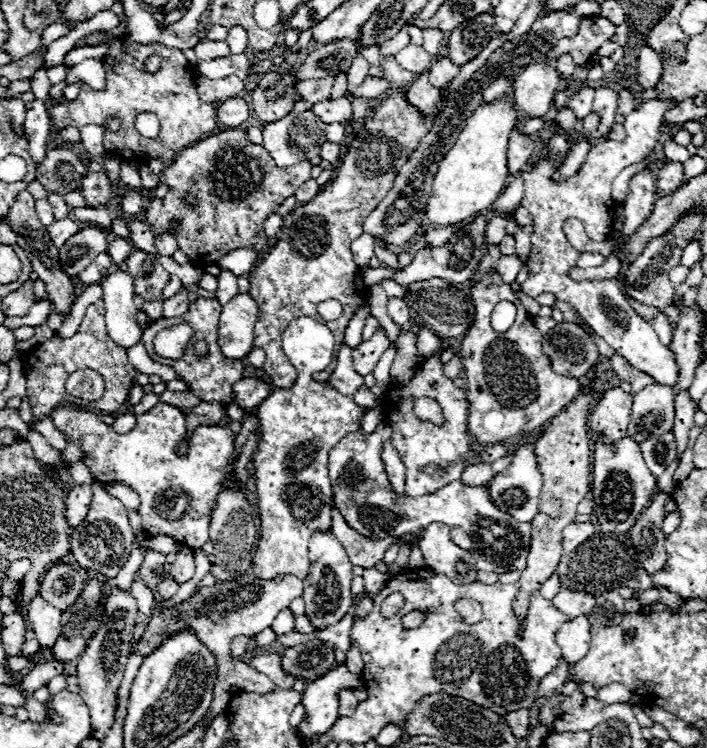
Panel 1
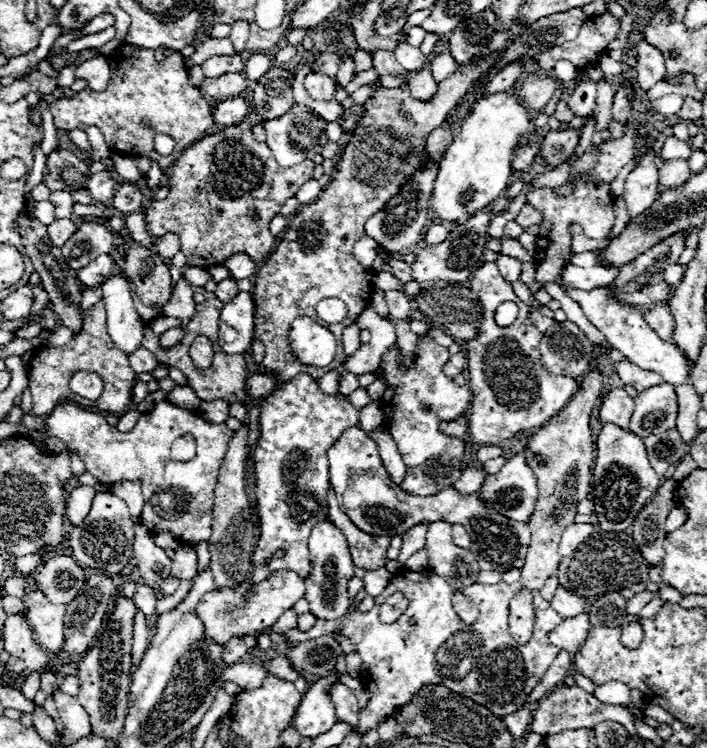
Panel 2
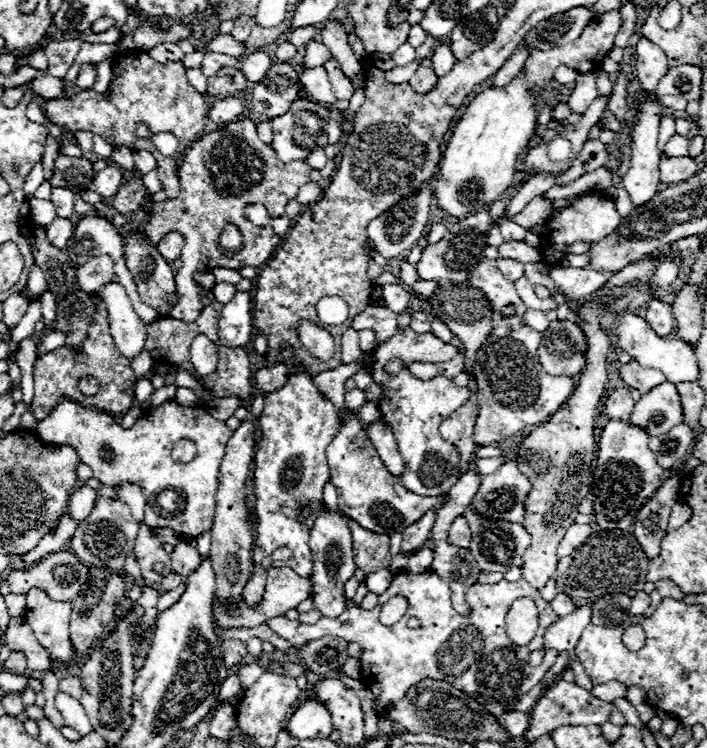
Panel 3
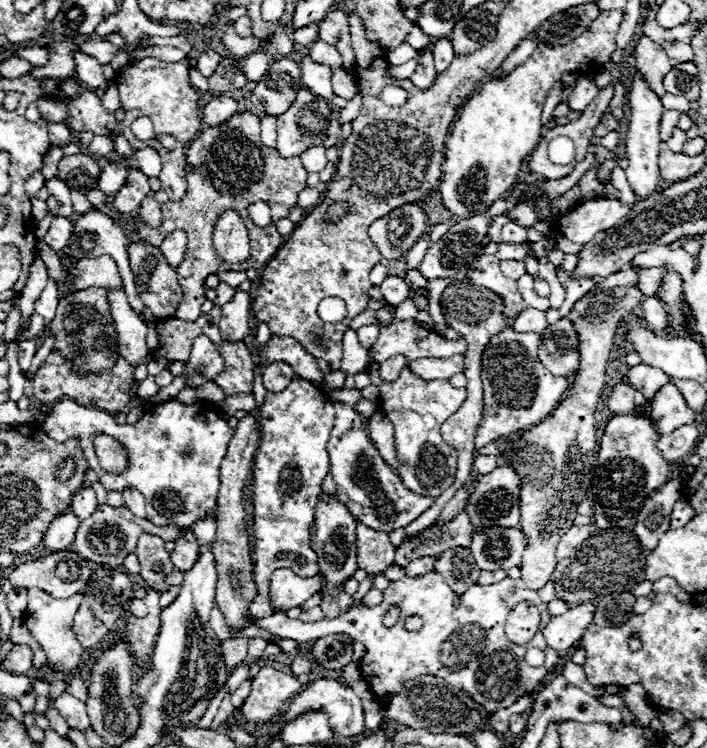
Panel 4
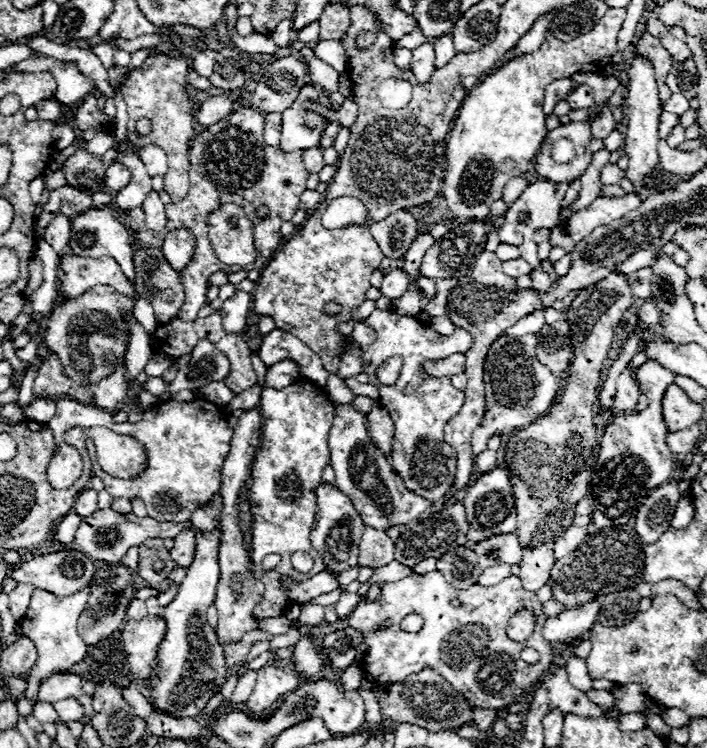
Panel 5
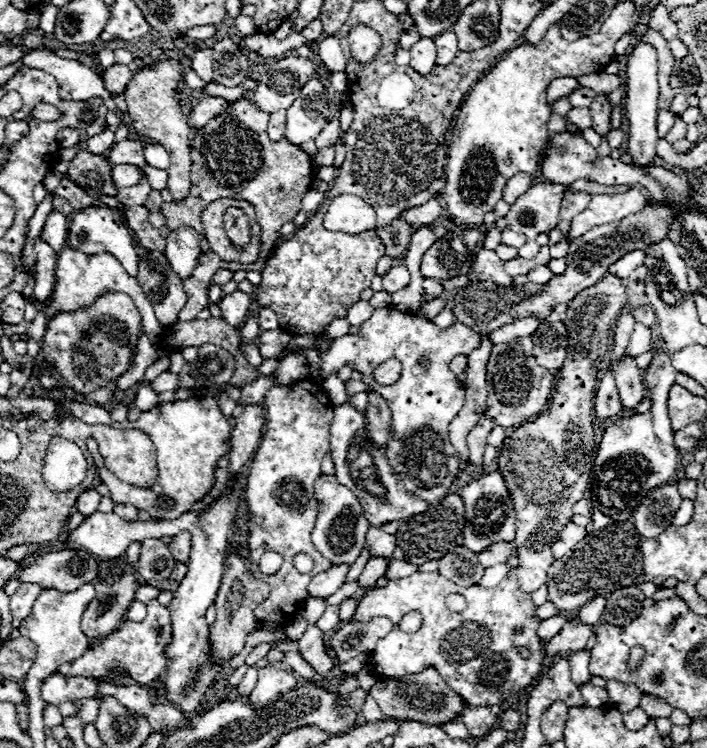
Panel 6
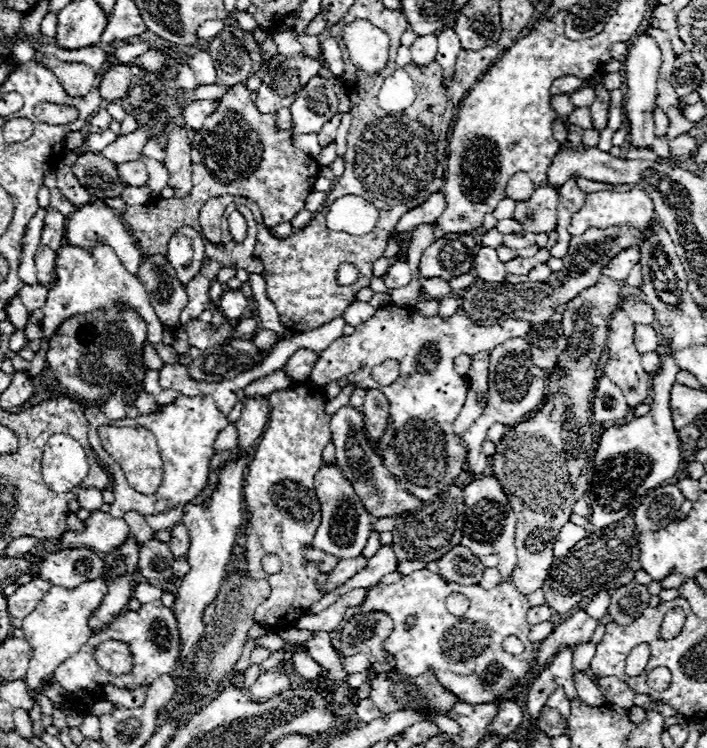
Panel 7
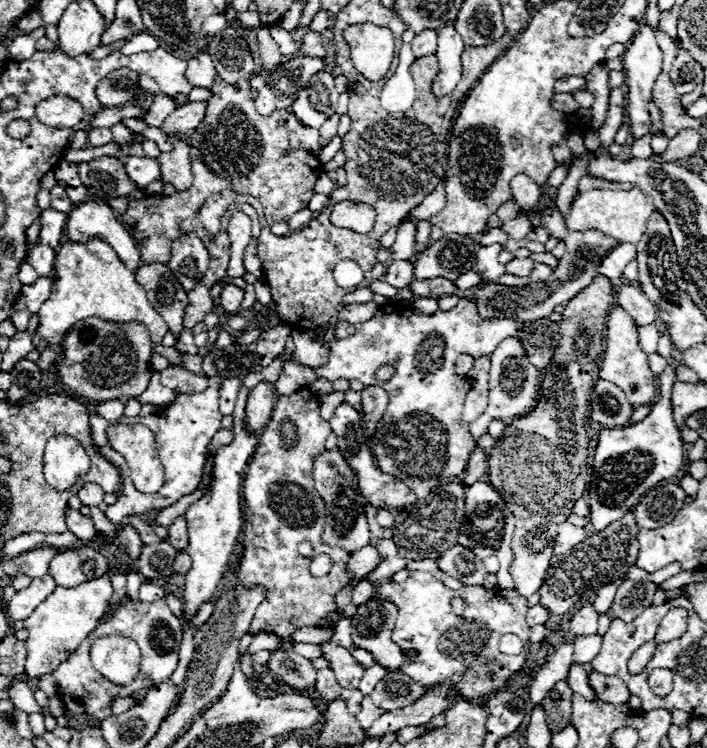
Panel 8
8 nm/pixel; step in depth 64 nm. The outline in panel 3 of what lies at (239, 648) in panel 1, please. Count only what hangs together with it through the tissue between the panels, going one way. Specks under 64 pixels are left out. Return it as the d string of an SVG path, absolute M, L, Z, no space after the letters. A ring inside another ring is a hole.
M238 640L222 642L222 658L224 658L224 664L228 664L228 668L238 664L244 656L246 656L246 642L238 642Z

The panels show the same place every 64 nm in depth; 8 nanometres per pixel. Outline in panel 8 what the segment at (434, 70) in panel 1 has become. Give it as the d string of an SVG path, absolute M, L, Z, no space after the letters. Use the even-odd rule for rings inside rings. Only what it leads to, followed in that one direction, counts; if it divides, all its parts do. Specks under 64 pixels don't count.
M454 26L440 28L438 32L438 76L434 80L434 88L438 92L450 92L456 88L462 72L460 56L464 50L464 42L460 34L454 30Z

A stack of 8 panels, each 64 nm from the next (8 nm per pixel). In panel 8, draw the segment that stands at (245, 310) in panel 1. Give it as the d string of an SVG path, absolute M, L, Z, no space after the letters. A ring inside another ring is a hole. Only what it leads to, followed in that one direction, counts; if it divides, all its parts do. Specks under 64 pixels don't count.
M224 284L222 294L218 298L218 304L222 306L222 310L226 310L228 314L238 314L240 304L244 300L244 290L234 286L234 284Z

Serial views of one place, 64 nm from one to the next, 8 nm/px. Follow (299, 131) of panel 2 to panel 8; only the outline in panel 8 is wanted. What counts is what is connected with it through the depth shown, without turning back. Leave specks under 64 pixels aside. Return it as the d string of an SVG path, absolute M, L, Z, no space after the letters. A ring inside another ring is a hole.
M320 70L306 88L298 92L292 104L294 116L308 128L320 128L336 110L338 92L334 86L334 76Z

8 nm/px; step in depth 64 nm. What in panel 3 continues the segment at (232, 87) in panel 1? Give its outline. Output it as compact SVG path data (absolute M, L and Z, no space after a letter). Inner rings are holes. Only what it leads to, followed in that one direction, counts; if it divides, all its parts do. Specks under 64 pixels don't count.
M222 68L216 76L208 78L208 86L206 86L206 94L216 96L216 98L224 98L224 96L234 96L242 90L246 90L248 80L244 78L244 74L240 70L234 68Z

